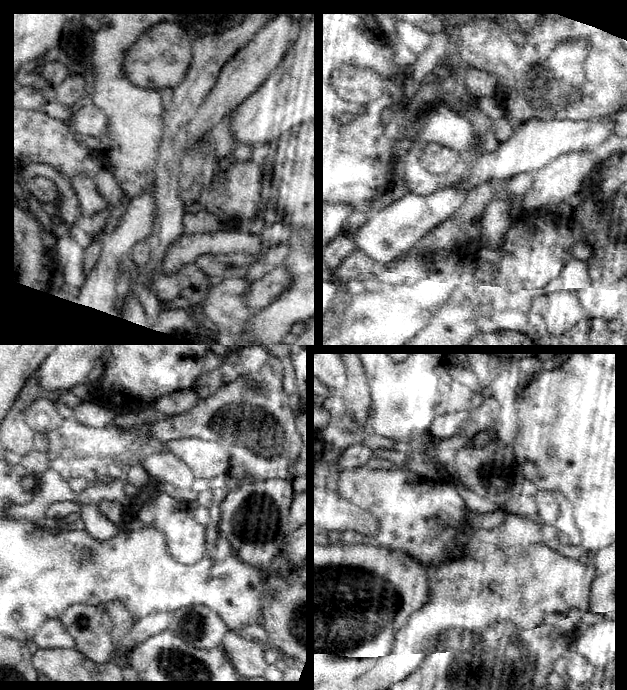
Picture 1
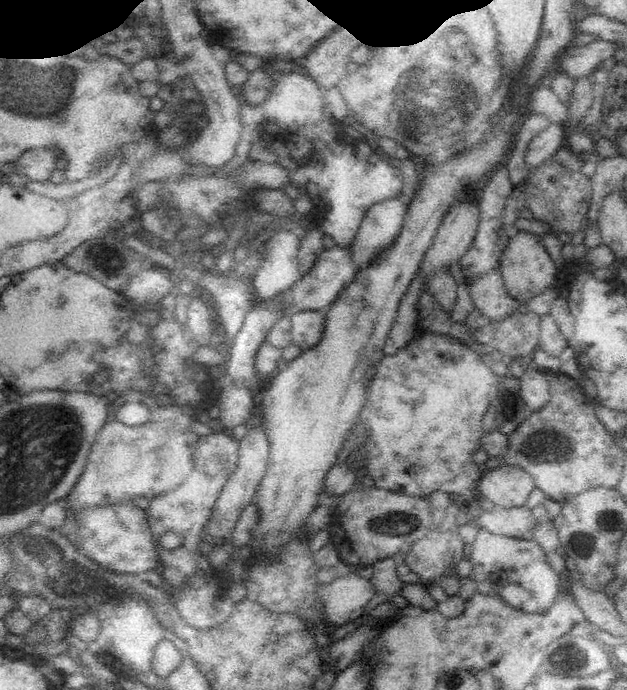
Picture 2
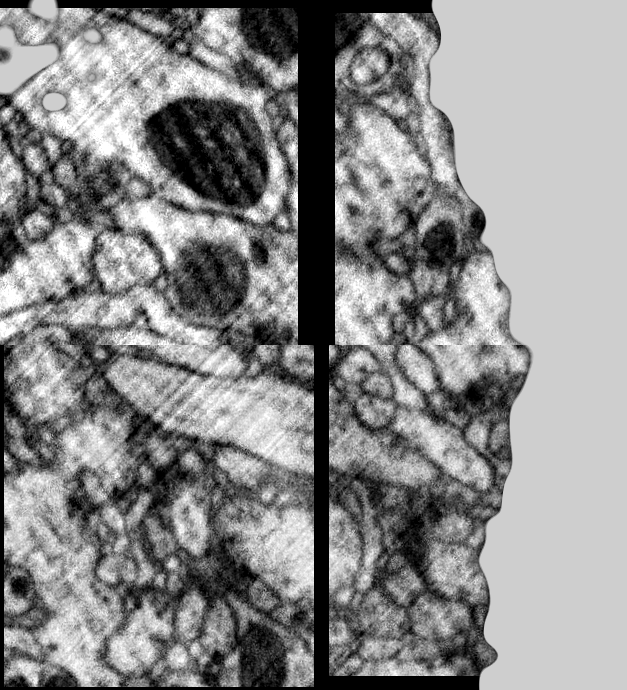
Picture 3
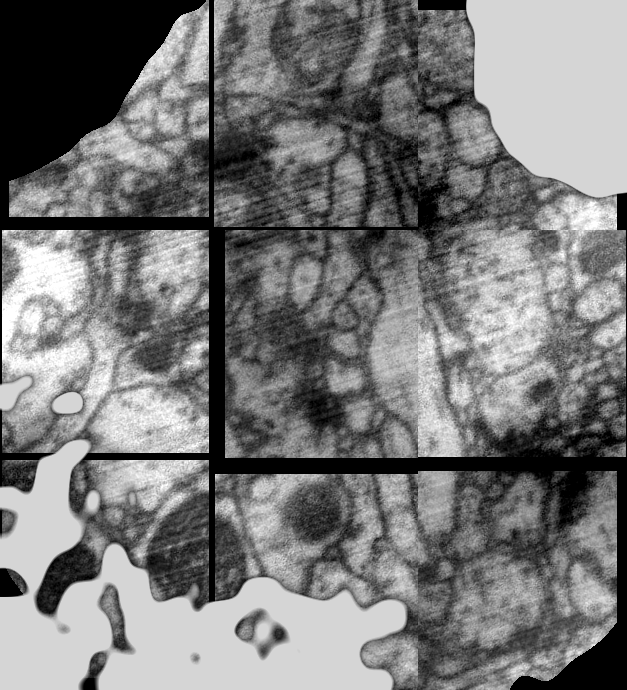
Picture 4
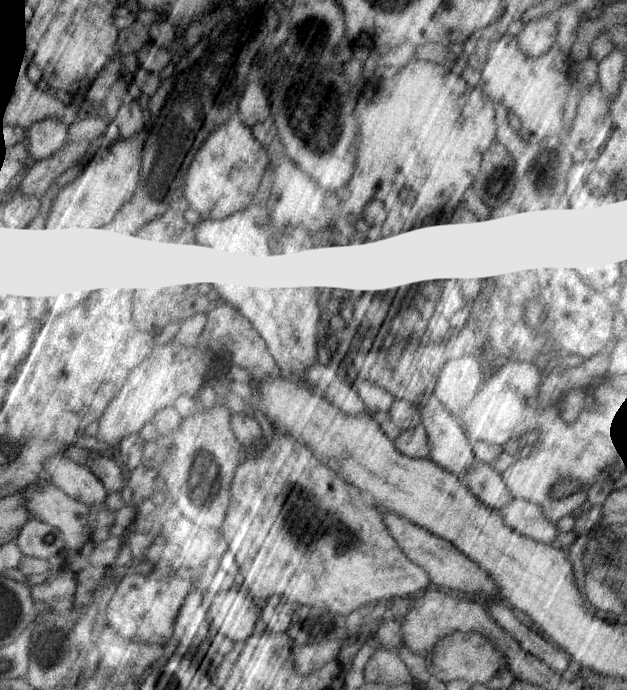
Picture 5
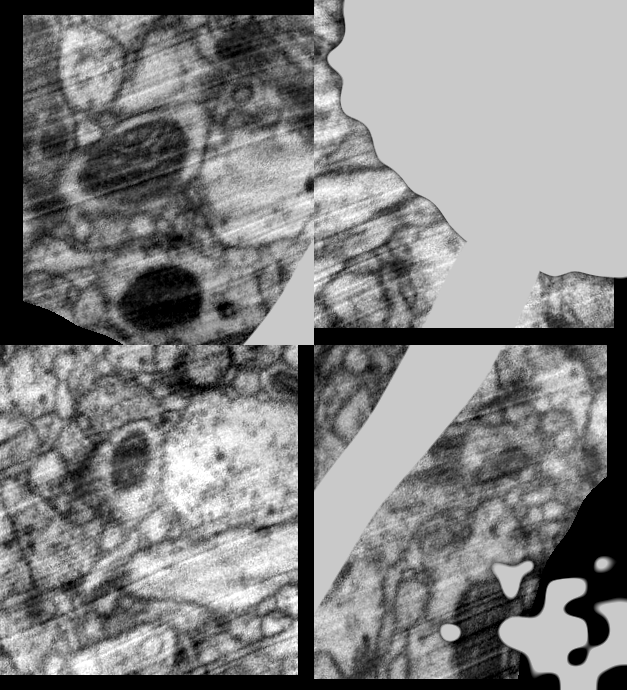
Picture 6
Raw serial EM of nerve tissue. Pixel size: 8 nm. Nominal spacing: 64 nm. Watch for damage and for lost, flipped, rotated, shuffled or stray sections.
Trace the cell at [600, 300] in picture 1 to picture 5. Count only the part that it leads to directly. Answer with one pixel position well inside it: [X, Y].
[458, 655]

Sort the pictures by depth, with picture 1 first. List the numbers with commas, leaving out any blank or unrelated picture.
1, 3, 4, 2, 6, 5

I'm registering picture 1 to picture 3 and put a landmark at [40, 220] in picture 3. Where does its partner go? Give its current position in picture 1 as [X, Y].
[84, 115]

